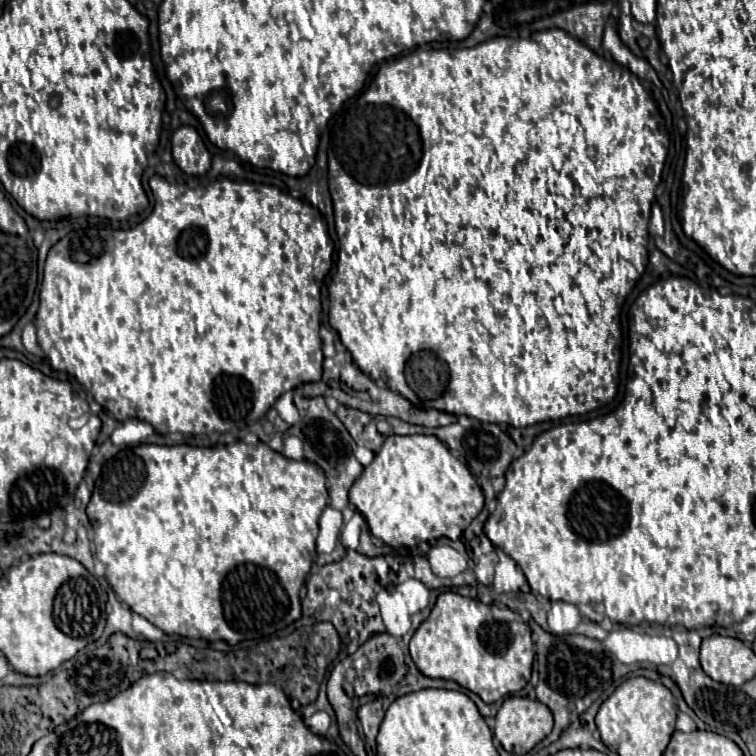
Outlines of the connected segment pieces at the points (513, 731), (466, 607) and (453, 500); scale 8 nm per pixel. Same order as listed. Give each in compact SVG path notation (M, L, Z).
M510 696L496 714L494 736L510 754L526 754L552 730L552 712L546 704Z
M442 592L436 598L430 616L410 640L410 656L424 676L454 680L476 692L486 704L522 690L534 662L530 626L520 614L454 592Z
M386 436L372 464L362 470L348 494L366 518L370 532L388 546L418 546L440 536L458 540L484 506L474 476L436 436Z

